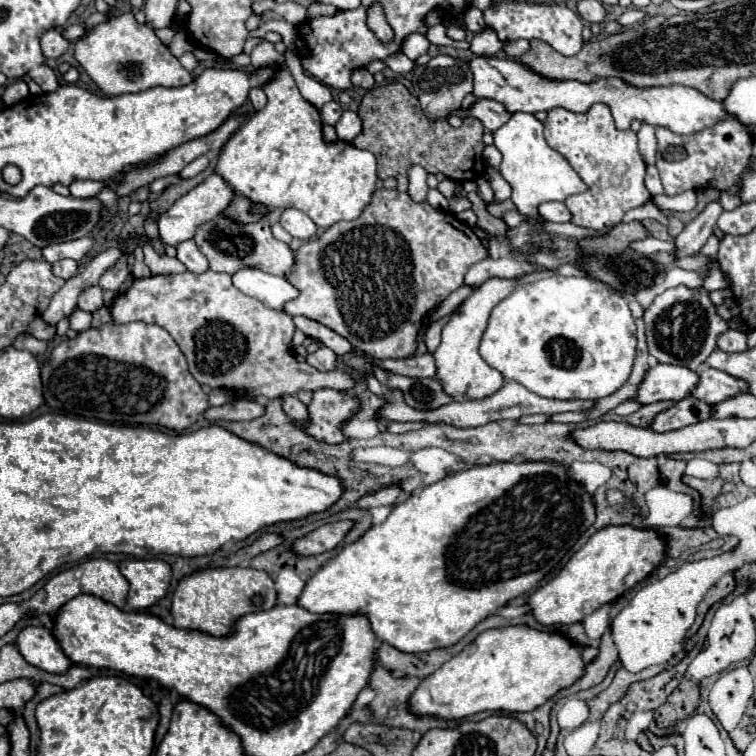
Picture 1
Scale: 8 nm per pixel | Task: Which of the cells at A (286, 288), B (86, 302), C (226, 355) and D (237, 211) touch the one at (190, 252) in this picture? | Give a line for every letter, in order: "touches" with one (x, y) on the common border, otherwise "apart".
A: apart
B: apart
C: touches (198, 273)
D: apart

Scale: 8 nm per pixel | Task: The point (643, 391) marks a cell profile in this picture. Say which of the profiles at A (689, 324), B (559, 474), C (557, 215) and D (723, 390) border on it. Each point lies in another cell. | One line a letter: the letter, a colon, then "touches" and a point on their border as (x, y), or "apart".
A: touches (677, 364)
B: apart
C: apart
D: touches (697, 383)

